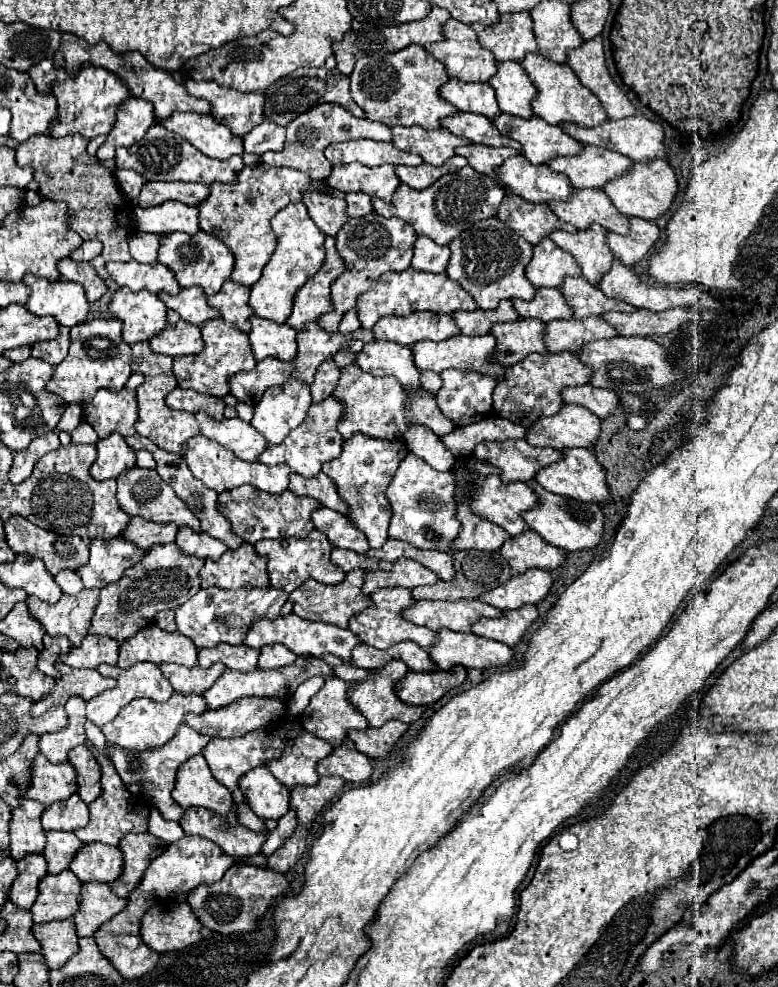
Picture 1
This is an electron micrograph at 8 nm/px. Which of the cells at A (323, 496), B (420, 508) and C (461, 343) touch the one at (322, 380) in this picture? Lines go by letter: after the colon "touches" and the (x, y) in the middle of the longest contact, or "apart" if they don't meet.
A: apart
B: apart
C: apart

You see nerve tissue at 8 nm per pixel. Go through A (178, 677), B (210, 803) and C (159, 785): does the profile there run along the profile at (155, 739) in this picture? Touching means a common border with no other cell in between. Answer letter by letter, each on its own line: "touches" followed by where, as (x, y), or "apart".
A: touches (188, 695)
B: apart
C: touches (147, 749)

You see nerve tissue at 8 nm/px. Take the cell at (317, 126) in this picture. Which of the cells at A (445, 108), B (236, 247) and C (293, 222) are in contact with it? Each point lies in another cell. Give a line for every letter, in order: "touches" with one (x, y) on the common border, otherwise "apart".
A: touches (379, 122)
B: touches (287, 167)
C: apart

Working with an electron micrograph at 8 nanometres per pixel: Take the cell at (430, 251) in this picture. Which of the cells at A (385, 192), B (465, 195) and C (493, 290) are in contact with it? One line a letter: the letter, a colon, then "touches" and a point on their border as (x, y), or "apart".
A: apart
B: touches (432, 240)
C: touches (449, 258)

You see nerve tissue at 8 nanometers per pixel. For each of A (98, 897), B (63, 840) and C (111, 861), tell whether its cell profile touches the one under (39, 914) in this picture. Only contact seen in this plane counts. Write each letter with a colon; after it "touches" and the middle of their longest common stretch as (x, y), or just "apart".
A: touches (80, 901)
B: touches (58, 873)
C: touches (76, 875)

